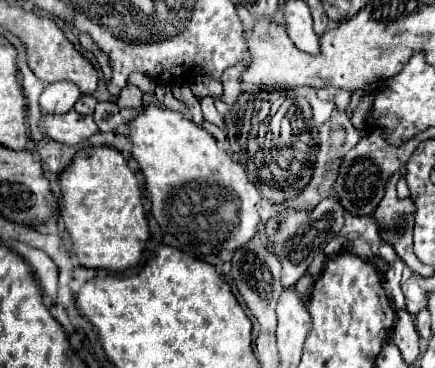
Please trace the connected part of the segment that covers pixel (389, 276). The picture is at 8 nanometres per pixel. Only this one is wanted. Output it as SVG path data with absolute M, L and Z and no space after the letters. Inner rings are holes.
M396 256L394 264L390 266L390 270L386 272L384 276L384 288L386 288L386 294L390 296L392 304L396 308L404 308L404 296L402 296L402 290L400 290L400 276L402 276L402 270L404 270L404 262L400 256Z

